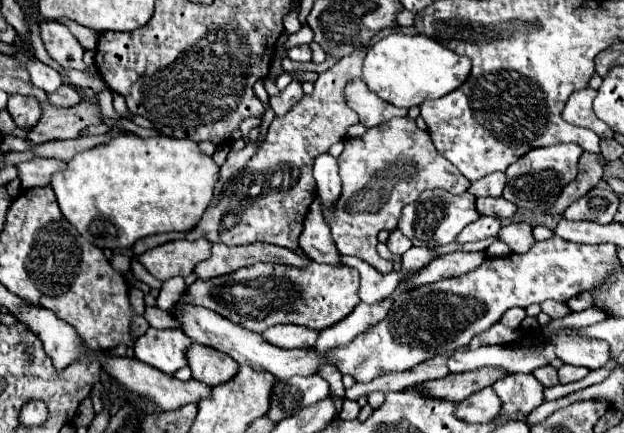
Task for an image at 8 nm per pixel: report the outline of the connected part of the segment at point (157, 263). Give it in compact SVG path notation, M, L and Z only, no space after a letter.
M206 239L196 241L170 241L160 247L148 249L140 257L136 257L150 275L154 275L158 281L166 281L170 277L186 277L194 271L196 263L208 259L212 243Z

